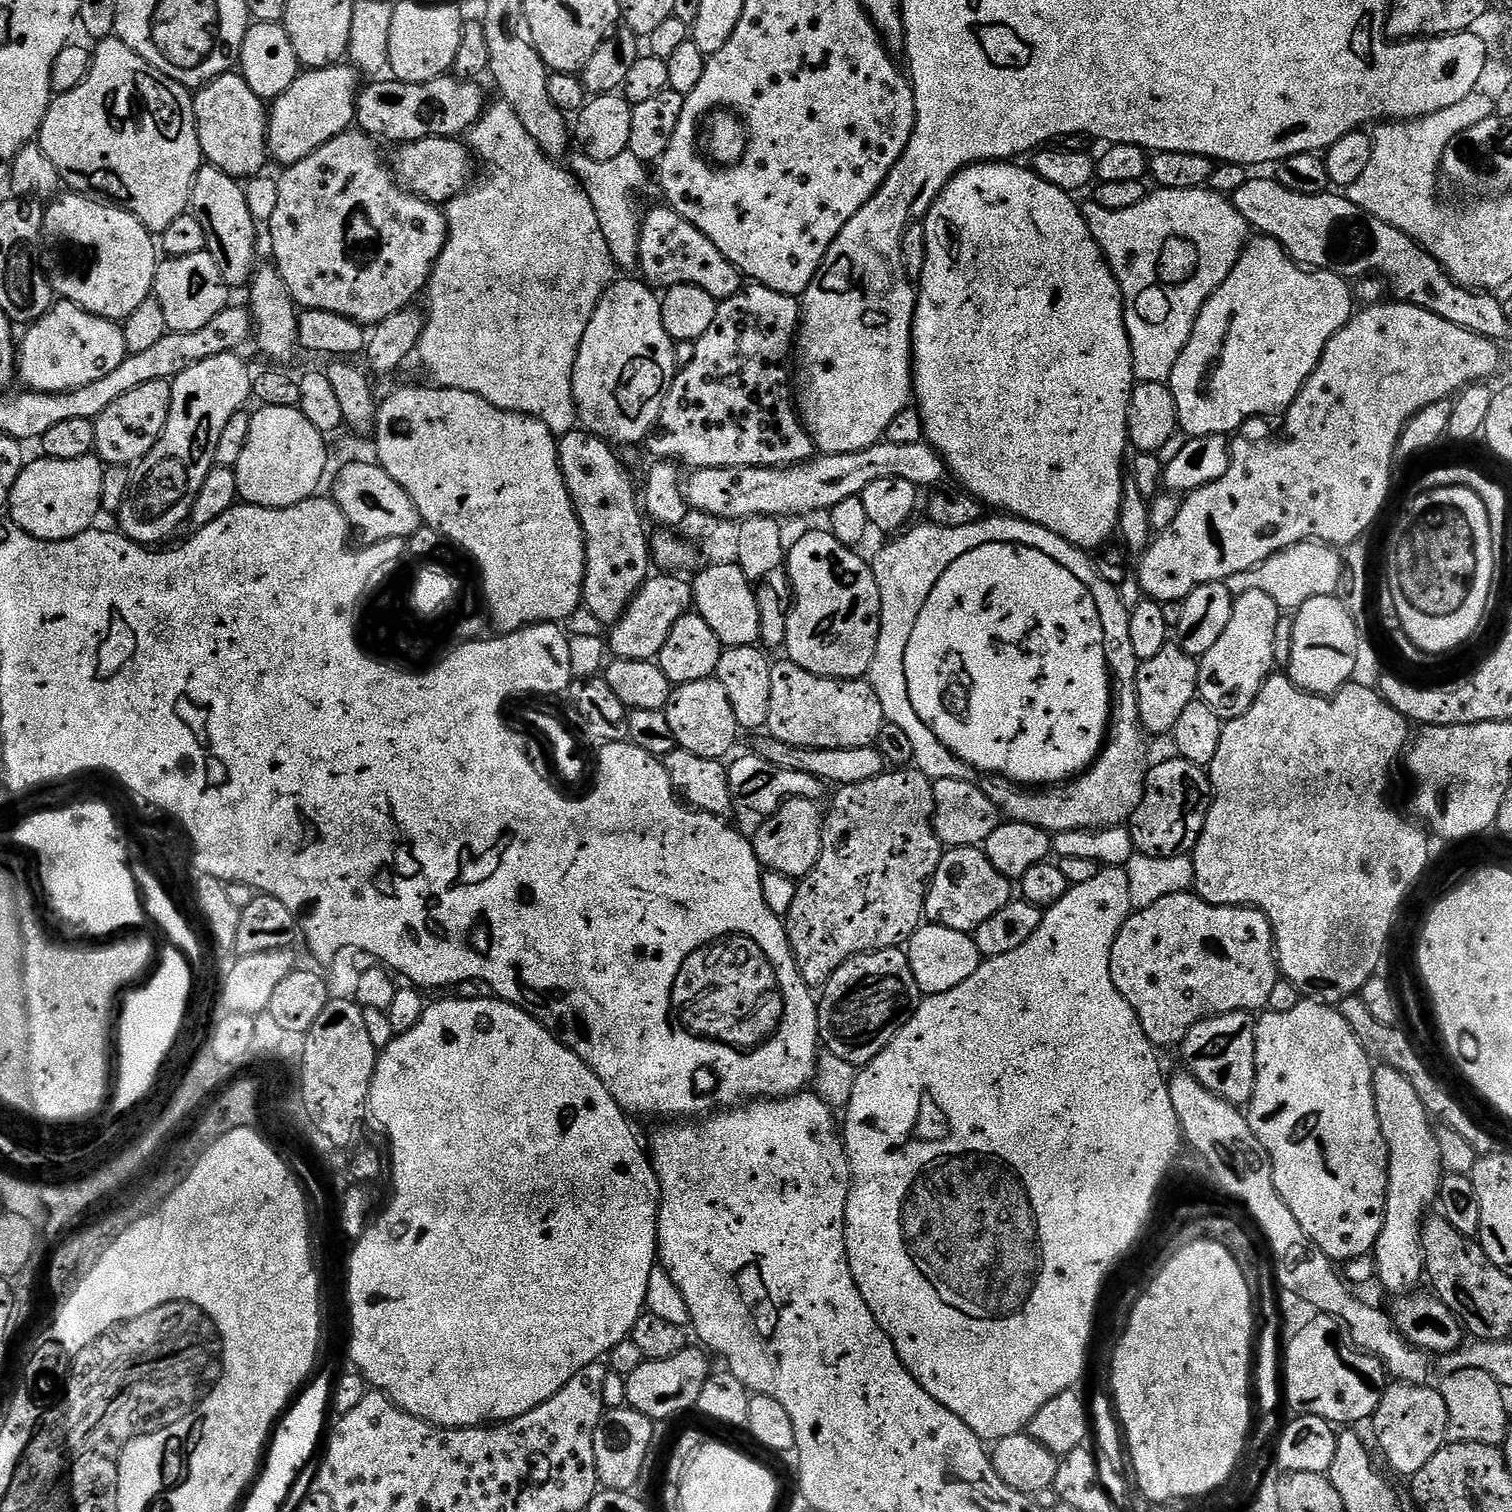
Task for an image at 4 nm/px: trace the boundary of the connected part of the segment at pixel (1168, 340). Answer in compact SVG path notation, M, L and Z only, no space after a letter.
M1207 186L1190 190L1156 188L1138 206L1130 206L1130 210L1106 210L1101 204L1089 202L1083 205L1082 211L1090 234L1108 259L1124 295L1124 321L1137 381L1163 384L1172 377L1174 362L1178 362L1178 354L1182 354L1202 306L1226 282L1248 245L1250 229L1246 218L1238 214L1229 197Z

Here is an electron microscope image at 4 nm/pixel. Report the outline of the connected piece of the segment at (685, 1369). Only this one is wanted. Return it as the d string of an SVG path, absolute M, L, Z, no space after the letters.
M695 1347L683 1348L678 1354L674 1354L674 1358L644 1360L625 1379L627 1407L646 1414L653 1422L668 1420L679 1412L691 1413L698 1402L698 1394L702 1394L702 1386L706 1386L708 1377L714 1371L713 1365L708 1365L709 1353Z

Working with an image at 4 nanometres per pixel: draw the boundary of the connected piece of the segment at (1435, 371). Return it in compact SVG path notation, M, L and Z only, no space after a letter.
M1381 302L1370 304L1360 309L1349 320L1348 325L1326 346L1314 374L1302 386L1298 398L1289 406L1286 413L1288 419L1288 432L1292 435L1292 440L1285 444L1259 444L1256 440L1236 440L1231 441L1232 461L1230 470L1218 478L1218 482L1210 482L1202 486L1196 492L1189 492L1183 497L1178 518L1166 526L1164 532L1159 533L1148 545L1146 551L1139 557L1140 572L1138 579L1143 595L1149 600L1159 600L1161 604L1175 604L1182 602L1198 586L1203 584L1219 584L1226 582L1234 574L1242 574L1254 566L1258 566L1266 558L1270 558L1274 553L1281 552L1284 548L1289 548L1295 544L1305 542L1319 542L1333 546L1343 546L1353 544L1356 540L1365 535L1364 531L1375 522L1380 516L1380 511L1384 508L1384 503L1388 500L1388 491L1392 488L1392 460L1397 459L1396 447L1400 441L1400 435L1404 428L1426 406L1439 404L1455 397L1465 386L1483 381L1484 376L1492 376L1500 368L1500 348L1501 345L1495 340L1488 340L1485 336L1474 334L1462 326L1454 326L1454 322L1446 322L1446 318L1438 318L1430 310L1422 310L1413 304L1403 302Z

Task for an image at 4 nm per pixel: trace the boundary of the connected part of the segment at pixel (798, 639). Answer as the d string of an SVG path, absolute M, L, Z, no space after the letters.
M823 530L824 532L808 532L805 536L800 536L796 541L791 541L790 547L786 552L786 580L790 585L791 595L794 597L794 603L791 605L791 612L788 616L788 629L786 630L785 642L783 647L788 650L786 652L787 659L794 661L798 666L802 666L802 670L810 670L810 674L818 674L826 678L834 678L835 680L858 680L867 677L870 666L874 662L874 654L878 646L878 634L880 633L880 611L882 610L882 602L880 601L880 591L878 590L878 582L872 573L871 563L867 559L863 560L859 556L855 547L838 542L838 538L834 538L831 530Z

